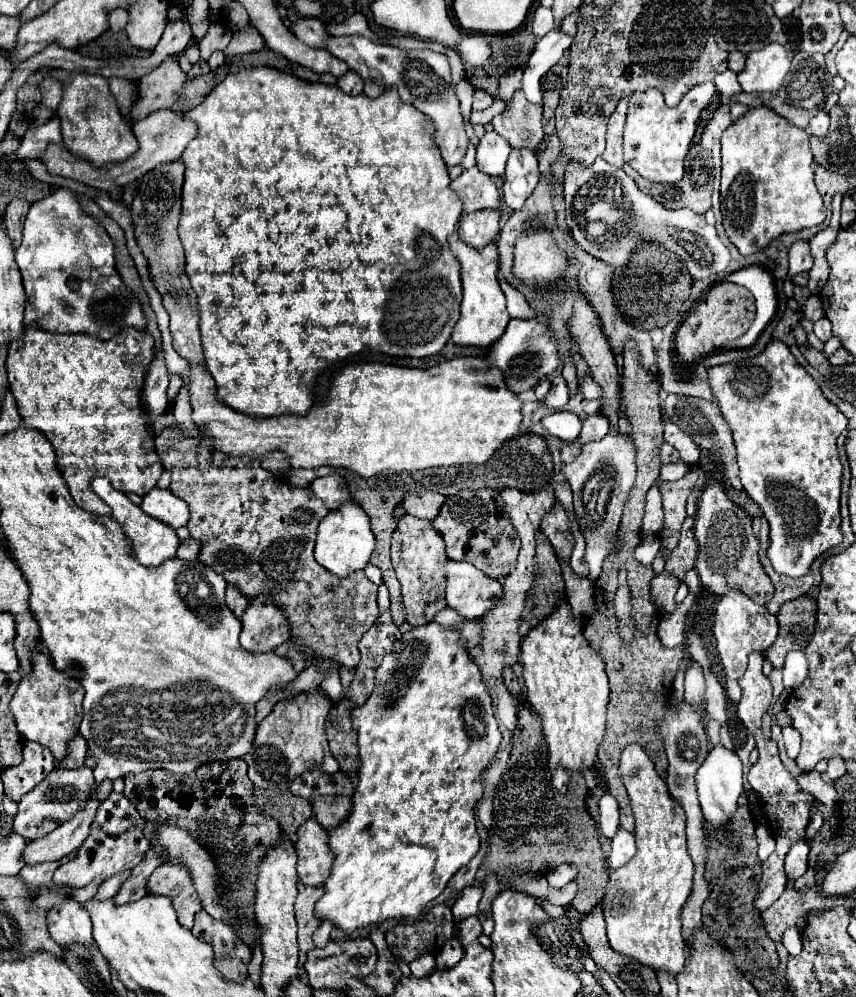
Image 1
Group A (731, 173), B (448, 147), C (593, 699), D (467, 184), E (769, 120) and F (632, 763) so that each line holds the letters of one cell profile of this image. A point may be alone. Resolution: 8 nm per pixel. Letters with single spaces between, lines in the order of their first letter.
A E
B
C
D
F

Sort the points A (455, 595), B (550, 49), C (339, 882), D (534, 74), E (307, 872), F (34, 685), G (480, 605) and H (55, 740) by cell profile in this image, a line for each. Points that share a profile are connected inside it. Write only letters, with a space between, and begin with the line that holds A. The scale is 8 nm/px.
A G
B D
C
E
F H

